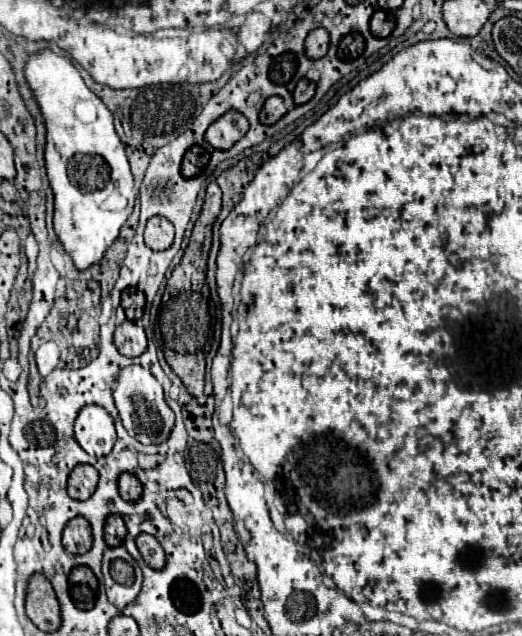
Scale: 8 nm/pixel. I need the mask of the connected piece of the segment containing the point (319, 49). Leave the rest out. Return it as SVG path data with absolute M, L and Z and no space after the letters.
M317 28L313 30L307 40L305 40L305 54L311 58L311 60L319 60L327 54L329 50L329 34L325 28Z

